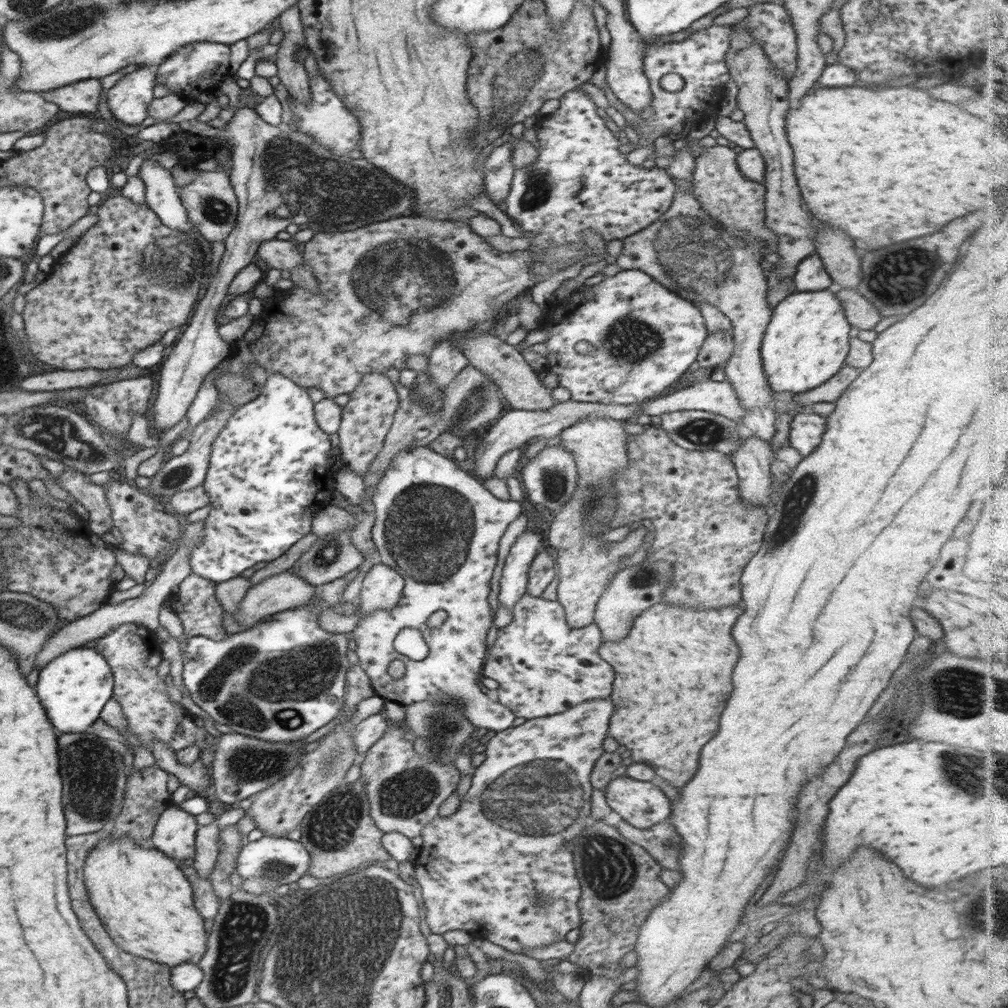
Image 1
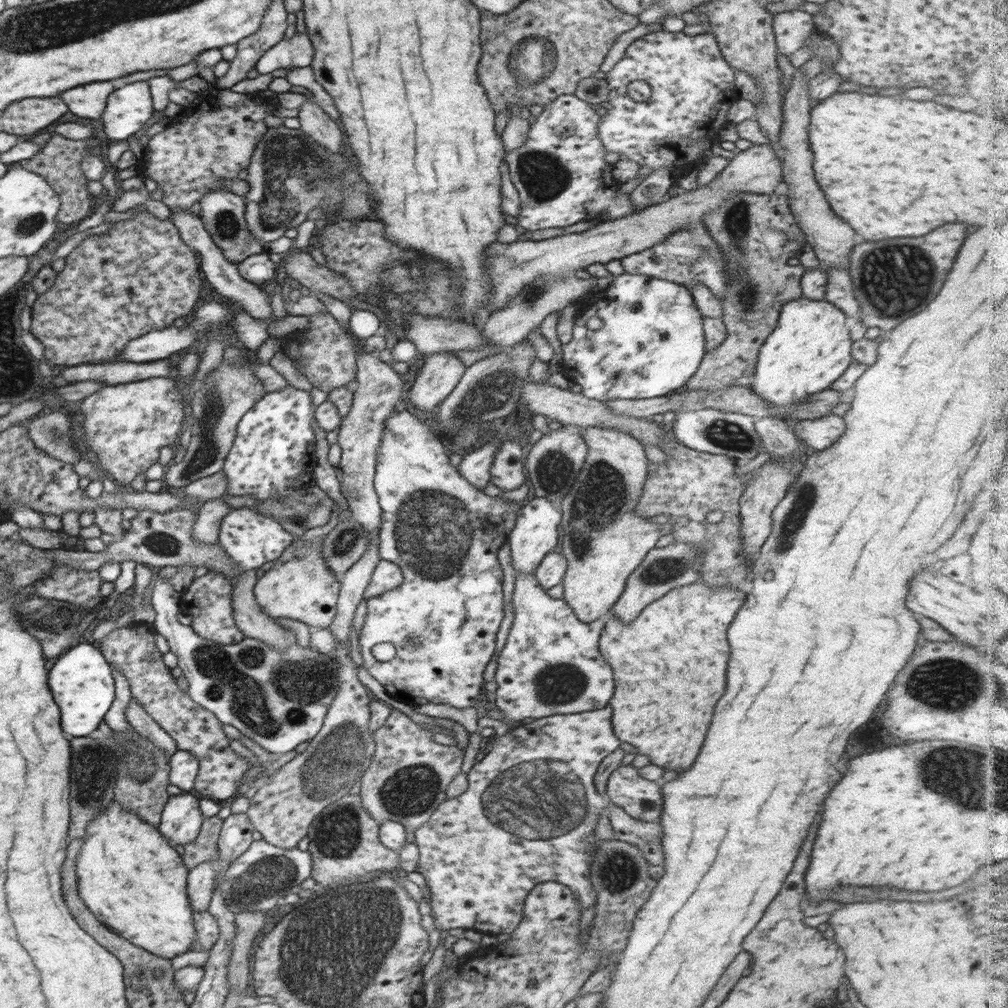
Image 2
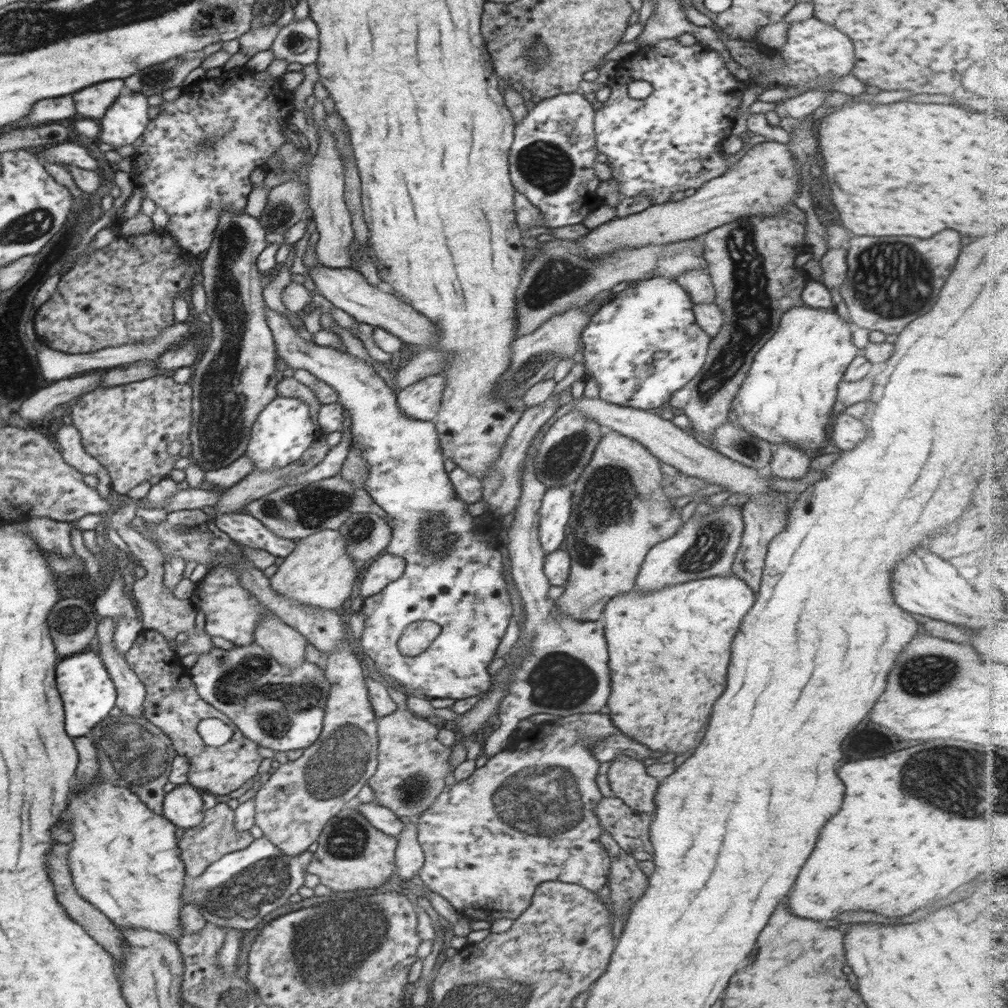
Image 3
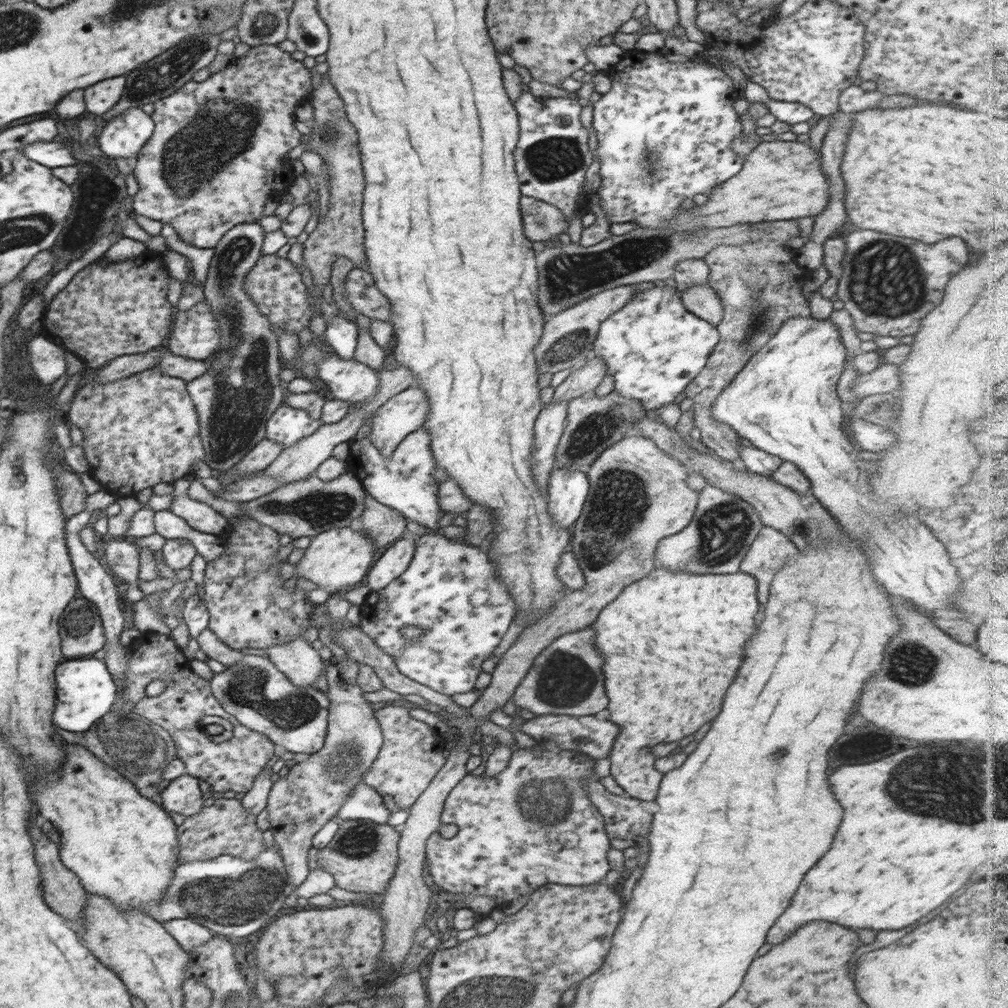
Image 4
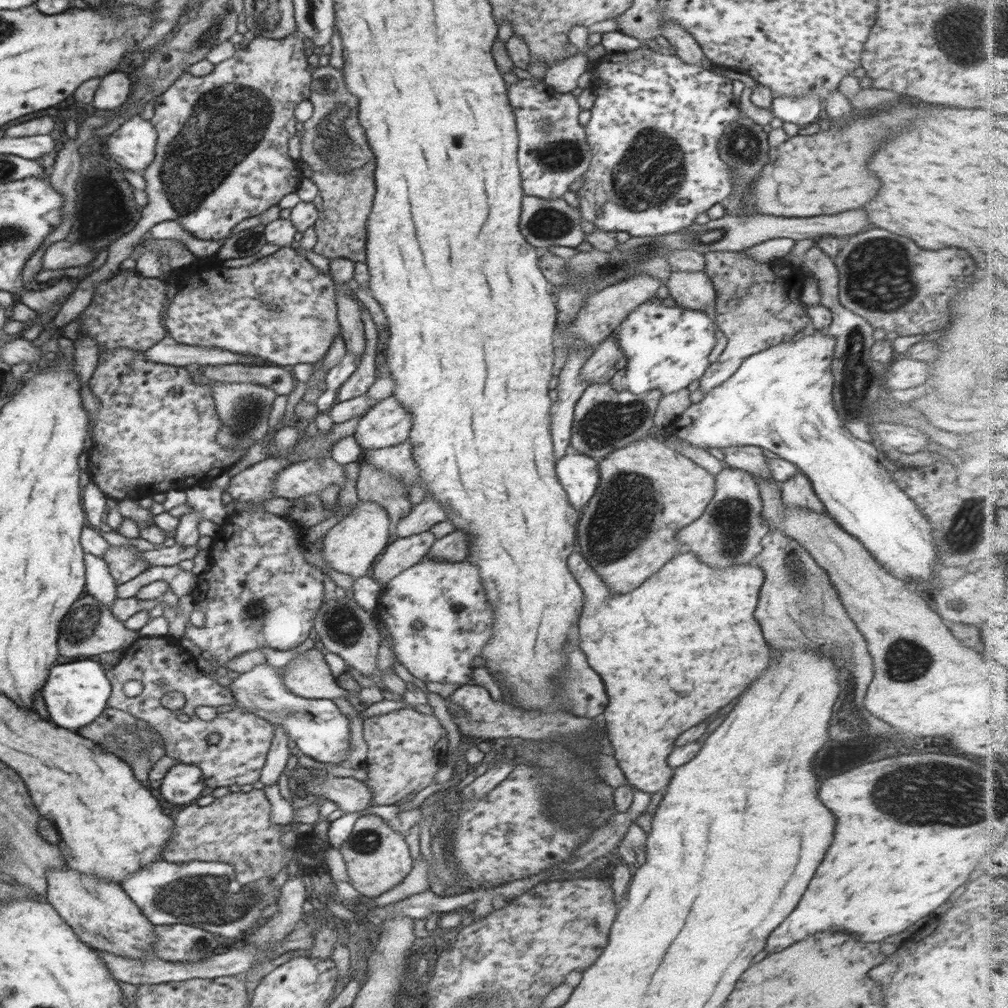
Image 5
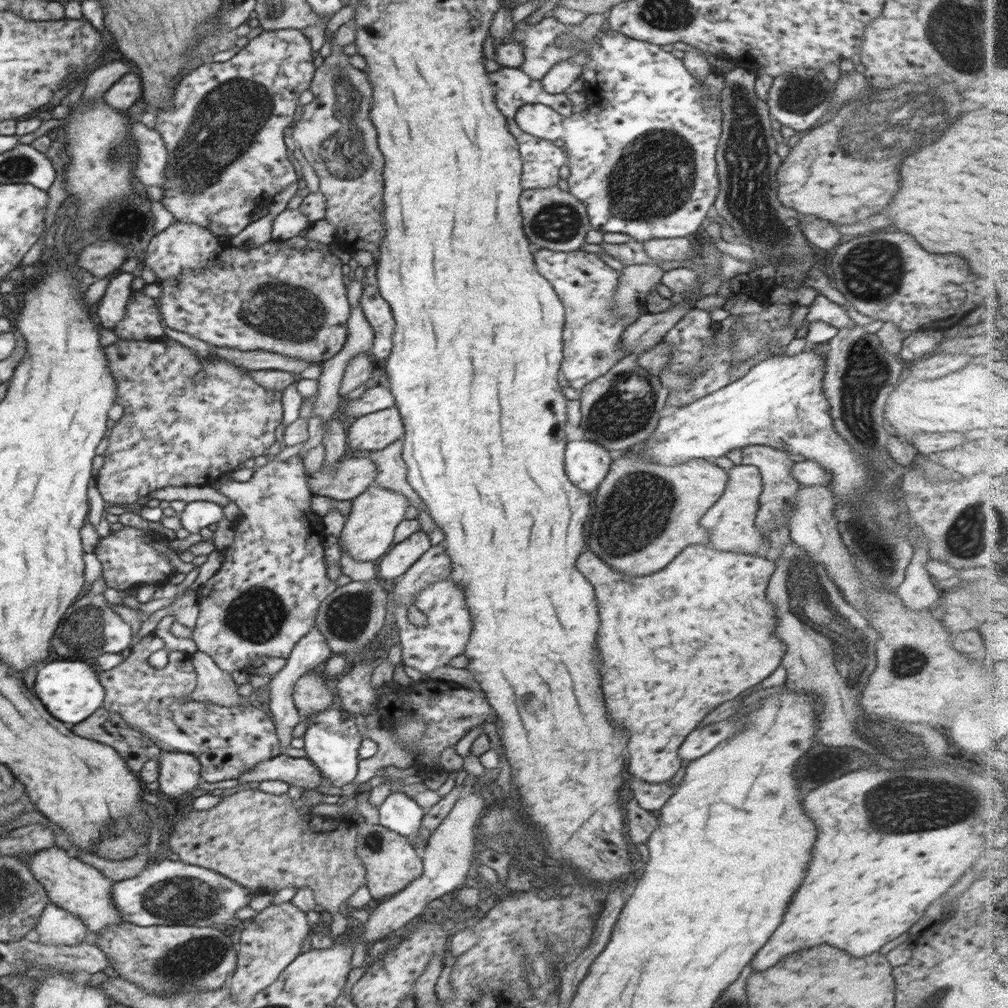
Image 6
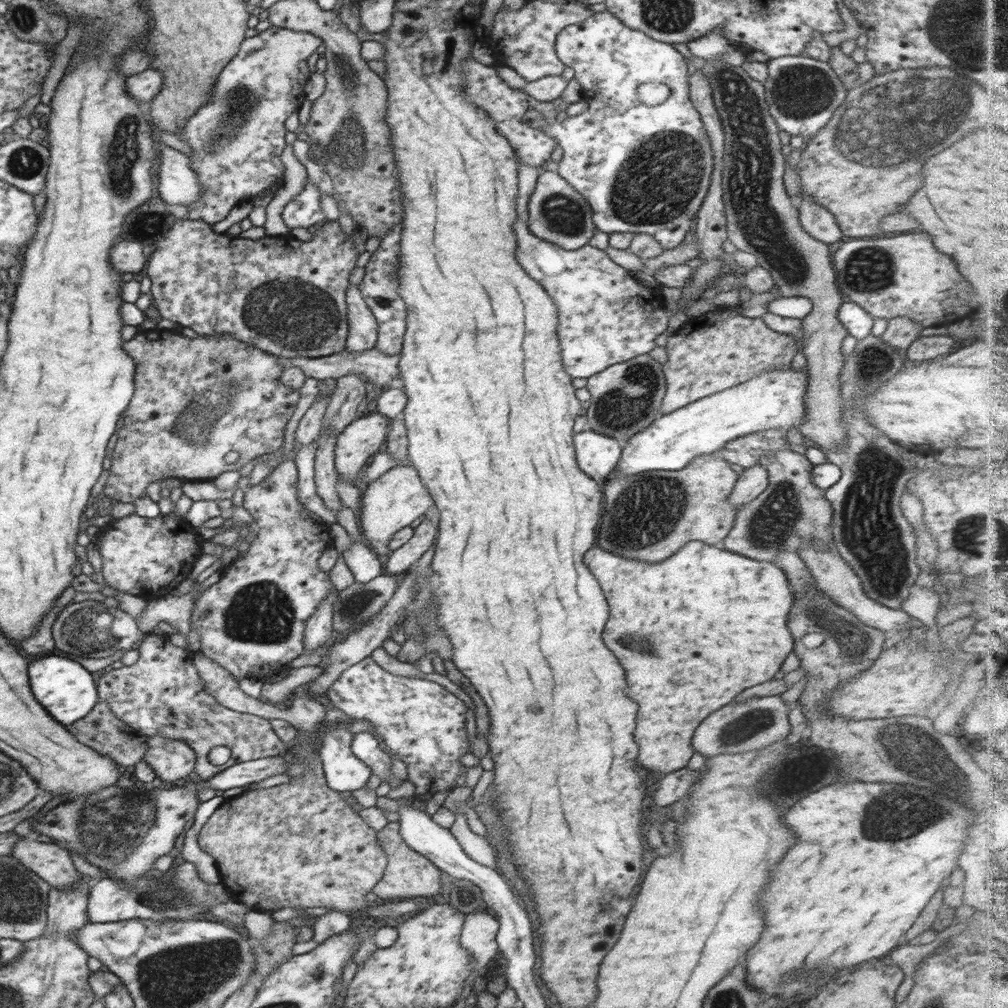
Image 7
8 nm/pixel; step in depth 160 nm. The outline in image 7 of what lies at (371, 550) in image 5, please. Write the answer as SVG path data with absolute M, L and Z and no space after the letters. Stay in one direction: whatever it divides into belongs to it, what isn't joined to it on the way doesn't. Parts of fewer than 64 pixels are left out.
M412 465L393 467L370 483L362 496L361 514L358 516L362 538L377 556L390 555L392 551L388 548L388 543L392 536L428 510L434 511L434 506L436 502L432 501L426 485Z

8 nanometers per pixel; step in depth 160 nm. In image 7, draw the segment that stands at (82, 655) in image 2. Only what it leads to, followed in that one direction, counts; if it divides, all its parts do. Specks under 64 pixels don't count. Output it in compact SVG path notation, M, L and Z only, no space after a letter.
M46 656L36 662L30 662L28 666L30 672L30 686L36 694L36 700L56 718L60 724L72 724L84 718L97 703L97 685L88 670L84 670L78 662L60 658L60 656Z

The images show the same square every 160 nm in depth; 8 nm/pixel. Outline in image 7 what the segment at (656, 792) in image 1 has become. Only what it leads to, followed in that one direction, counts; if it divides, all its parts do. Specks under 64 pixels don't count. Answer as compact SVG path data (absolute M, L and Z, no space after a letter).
M700 541L687 542L680 552L660 564L626 560L603 548L592 547L584 556L584 564L596 577L610 606L610 620L602 634L604 644L616 654L626 672L626 694L638 702L638 720L634 732L634 740L640 746L638 764L666 775L680 770L694 756L691 744L696 726L708 714L728 704L742 690L770 680L780 670L786 656L793 651L792 634L786 628L788 610L794 598L790 590L792 586L788 586L789 578L775 563L752 560Z

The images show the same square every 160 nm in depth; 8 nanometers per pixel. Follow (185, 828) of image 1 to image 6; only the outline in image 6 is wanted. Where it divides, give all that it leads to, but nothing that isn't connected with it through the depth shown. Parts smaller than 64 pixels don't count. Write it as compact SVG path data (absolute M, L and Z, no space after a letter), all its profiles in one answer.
M162 750L158 760L159 789L168 796L176 798L192 792L202 781L201 764L193 754Z

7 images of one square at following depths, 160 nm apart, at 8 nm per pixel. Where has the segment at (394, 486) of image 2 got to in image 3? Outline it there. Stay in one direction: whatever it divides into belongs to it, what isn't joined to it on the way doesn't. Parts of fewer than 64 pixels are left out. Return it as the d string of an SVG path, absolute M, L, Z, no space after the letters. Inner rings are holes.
M266 306L265 315L267 318L268 326L273 332L273 339L275 340L276 352L278 359L282 360L288 366L293 369L303 368L312 373L316 378L323 380L326 384L335 388L338 393L337 402L340 403L344 409L348 410L351 414L351 439L358 442L360 450L362 450L362 458L365 458L367 479L364 481L363 488L368 492L368 495L372 498L376 505L380 506L384 510L386 519L392 527L392 540L389 540L388 546L385 548L384 553L395 555L396 557L402 557L406 561L406 566L403 575L385 586L378 594L374 596L365 597L365 604L361 606L365 611L365 630L362 634L361 650L374 661L375 667L381 674L393 678L395 682L399 682L411 696L418 697L420 699L438 699L438 698L450 698L455 701L467 699L480 695L481 692L486 693L492 687L491 675L488 673L488 664L495 658L496 648L500 644L500 640L508 628L508 622L512 616L512 605L510 603L510 597L508 589L506 589L506 581L504 580L502 556L498 552L498 547L490 544L485 536L488 536L489 532L493 530L493 525L484 524L477 525L474 521L474 517L467 513L467 504L464 504L456 496L454 488L449 480L449 474L444 469L445 457L443 456L442 448L440 448L438 434L435 428L434 421L420 421L414 420L414 418L406 418L406 415L399 409L397 401L397 393L386 385L386 382L380 377L370 363L364 360L356 360L350 354L341 350L335 349L330 346L321 346L316 343L307 343L294 331L290 321L281 313L271 310ZM418 621L432 621L440 625L440 634L430 643L430 646L416 655L415 657L400 656L397 652L397 642L400 635L404 632L404 629L412 622Z

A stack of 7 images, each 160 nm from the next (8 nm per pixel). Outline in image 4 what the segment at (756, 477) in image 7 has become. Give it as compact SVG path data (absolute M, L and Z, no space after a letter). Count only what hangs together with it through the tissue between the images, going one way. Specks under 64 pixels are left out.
M706 484L699 492L696 512L680 532L659 540L656 547L656 568L692 574L734 574L749 546L764 526L754 507L737 494Z

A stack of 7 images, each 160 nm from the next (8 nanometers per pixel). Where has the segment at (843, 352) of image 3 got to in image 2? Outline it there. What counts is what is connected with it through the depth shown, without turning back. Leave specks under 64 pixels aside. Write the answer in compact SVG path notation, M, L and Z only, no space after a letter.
M802 296L784 303L779 310L777 325L759 348L755 370L752 372L752 383L749 385L751 391L772 404L789 407L808 402L807 398L810 395L828 389L853 361L850 324L849 317L825 298L810 300Z

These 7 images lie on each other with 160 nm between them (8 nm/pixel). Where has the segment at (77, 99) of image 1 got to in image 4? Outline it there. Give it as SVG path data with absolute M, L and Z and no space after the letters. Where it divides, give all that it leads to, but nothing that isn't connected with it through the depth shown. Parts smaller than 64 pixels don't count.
M126 76L110 78L104 82L98 82L96 86L88 86L84 90L86 110L92 114L104 114L114 106L126 87Z

